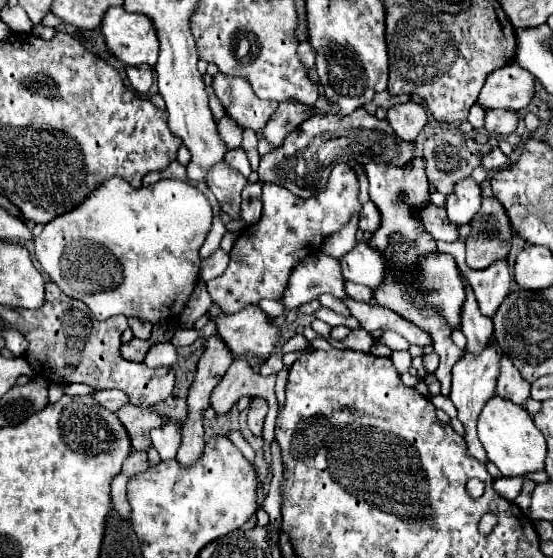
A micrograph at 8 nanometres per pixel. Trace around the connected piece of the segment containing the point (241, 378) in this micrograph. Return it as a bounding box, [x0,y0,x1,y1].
[211,358,277,462]

